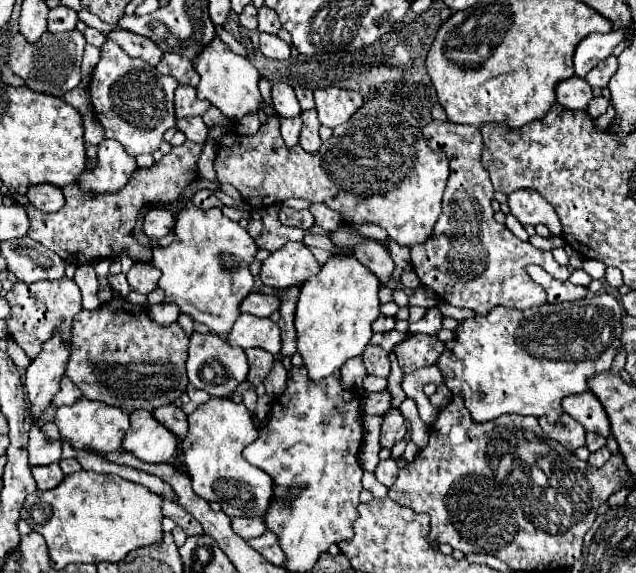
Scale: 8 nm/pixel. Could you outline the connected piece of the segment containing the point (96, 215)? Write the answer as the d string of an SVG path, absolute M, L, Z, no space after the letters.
M186 140L182 146L172 148L170 154L166 154L160 162L154 162L154 166L136 168L134 174L130 174L130 182L114 194L88 194L78 184L64 186L62 192L66 204L54 214L34 210L32 204L26 204L30 220L28 236L42 246L48 246L48 250L56 252L64 262L74 266L92 264L98 258L118 258L124 250L134 262L150 262L152 248L136 244L133 236L136 216L146 204L172 202L182 194L182 190L198 176L196 162L202 148L204 144L194 144Z

